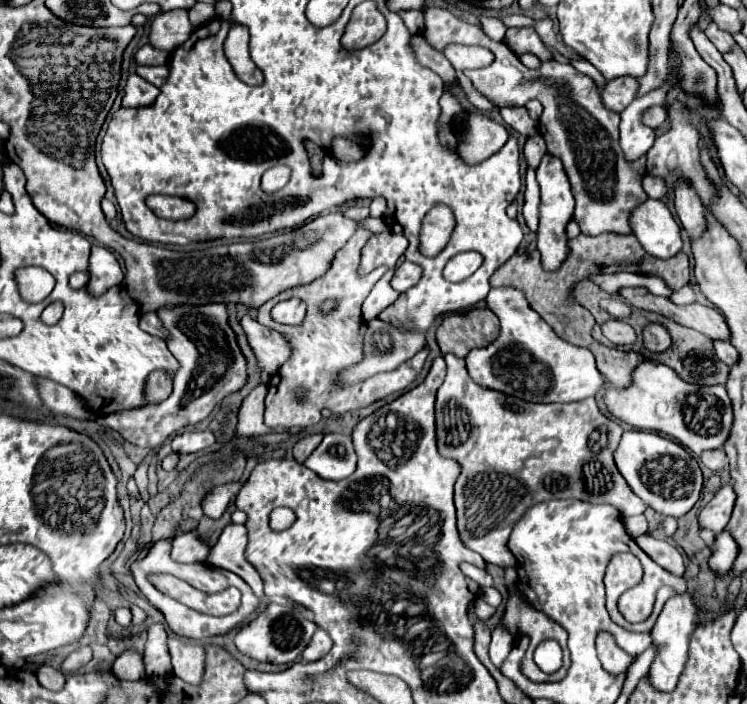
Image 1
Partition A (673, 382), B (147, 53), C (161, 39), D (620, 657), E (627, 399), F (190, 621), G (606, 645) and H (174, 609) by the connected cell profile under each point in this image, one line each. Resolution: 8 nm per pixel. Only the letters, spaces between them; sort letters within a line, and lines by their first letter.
A E
B
C
D G
F H

